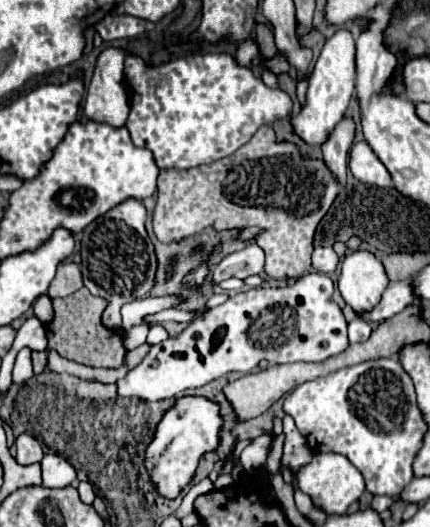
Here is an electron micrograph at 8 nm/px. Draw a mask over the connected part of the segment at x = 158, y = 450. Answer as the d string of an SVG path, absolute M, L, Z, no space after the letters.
M182 397L176 405L162 417L156 437L146 449L146 467L150 467L150 475L158 485L160 495L174 499L182 487L192 479L198 459L218 447L218 429L222 419L218 415L218 405L208 399L198 397Z

